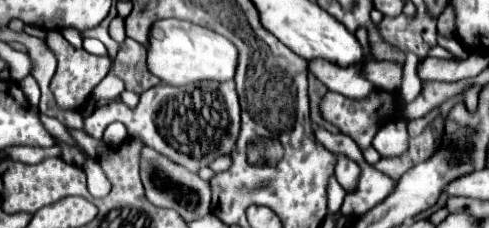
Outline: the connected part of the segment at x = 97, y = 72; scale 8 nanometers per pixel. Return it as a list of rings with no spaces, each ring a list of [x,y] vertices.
[[[48,31],[46,35],[46,45],[50,47],[50,51],[56,55],[56,61],[58,61],[58,67],[56,67],[56,73],[52,77],[52,83],[50,83],[50,89],[54,91],[54,97],[58,101],[60,107],[66,107],[66,109],[74,109],[74,107],[80,107],[90,91],[108,75],[110,67],[112,67],[112,59],[108,55],[100,57],[100,55],[92,55],[84,49],[74,49],[62,35],[60,31]]]

